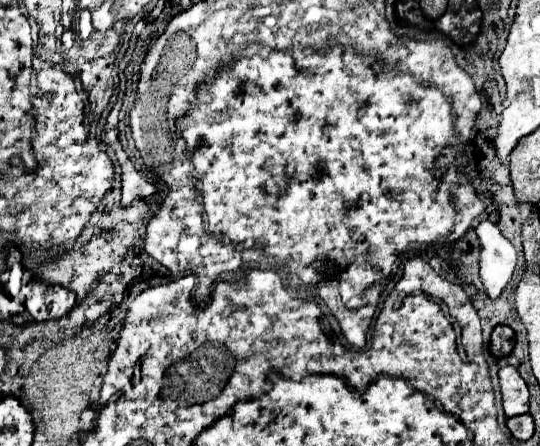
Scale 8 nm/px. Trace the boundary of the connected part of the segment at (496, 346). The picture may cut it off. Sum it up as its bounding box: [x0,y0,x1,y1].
[491,326,515,358]

